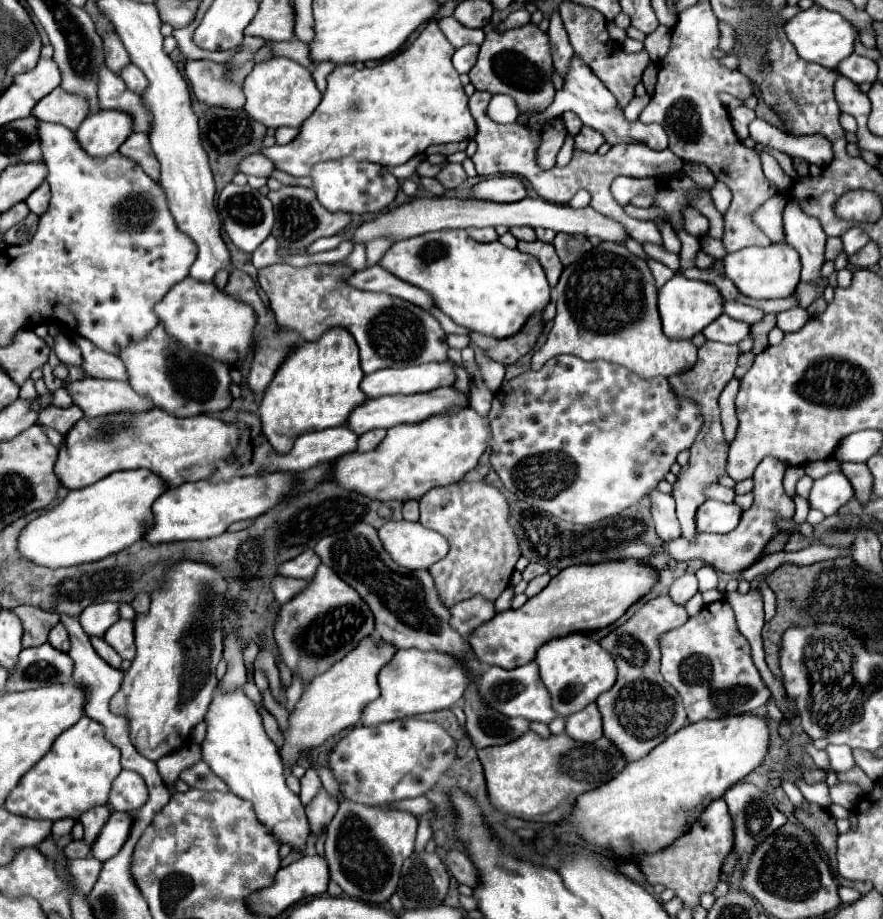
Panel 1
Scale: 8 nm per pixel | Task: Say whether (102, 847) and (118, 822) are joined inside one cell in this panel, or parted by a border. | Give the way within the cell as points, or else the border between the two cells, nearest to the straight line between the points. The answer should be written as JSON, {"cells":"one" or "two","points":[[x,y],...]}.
{"cells":"one","points":[[111,835]]}

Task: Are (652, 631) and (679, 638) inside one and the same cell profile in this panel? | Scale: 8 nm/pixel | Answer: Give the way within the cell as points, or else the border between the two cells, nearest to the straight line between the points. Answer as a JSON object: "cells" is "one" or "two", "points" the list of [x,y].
{"cells":"two","points":[[687,718],[680,694],[661,674],[660,645],[661,638],[668,631],[681,627],[689,619]]}

